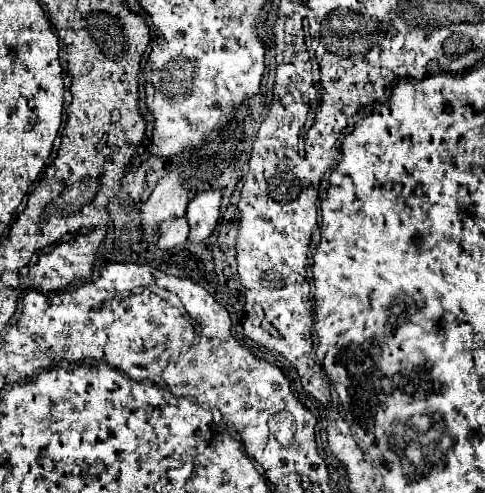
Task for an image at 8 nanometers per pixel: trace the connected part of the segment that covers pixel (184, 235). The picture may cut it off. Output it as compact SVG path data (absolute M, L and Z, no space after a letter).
M177 218L177 220L167 220L159 224L159 248L173 248L189 238L189 222L187 218Z

